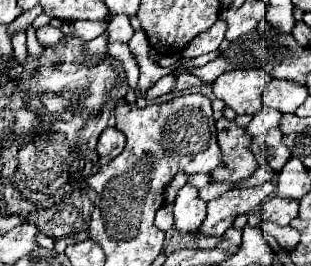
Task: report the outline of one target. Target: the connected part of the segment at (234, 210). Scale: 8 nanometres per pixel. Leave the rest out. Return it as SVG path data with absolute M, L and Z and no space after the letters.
M267 181L259 187L249 189L233 189L225 195L213 199L207 203L207 217L201 225L201 231L197 235L201 237L221 237L241 213L255 211L269 195L273 193L273 183Z

